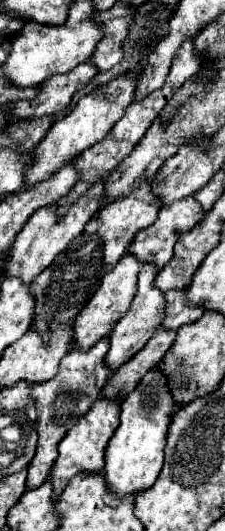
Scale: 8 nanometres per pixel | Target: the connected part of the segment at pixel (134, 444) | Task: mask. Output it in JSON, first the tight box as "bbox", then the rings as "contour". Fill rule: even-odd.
{"bbox":[103,369,175,505],"contour":[[[151,369],[141,379],[137,389],[125,397],[125,401],[121,403],[121,425],[117,427],[105,449],[103,477],[111,493],[105,497],[109,505],[117,505],[127,495],[143,493],[157,481],[163,467],[165,437],[173,409],[175,405],[167,387],[167,377],[159,369]]]}

